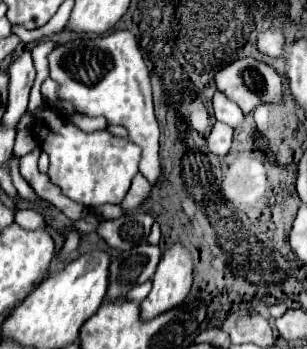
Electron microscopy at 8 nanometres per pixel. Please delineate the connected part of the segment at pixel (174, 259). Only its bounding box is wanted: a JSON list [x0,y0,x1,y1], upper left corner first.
[140,245,192,319]

